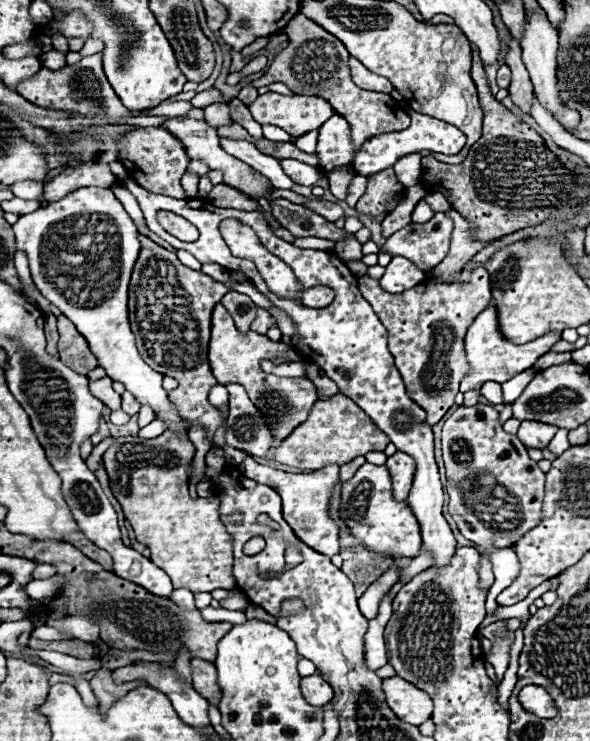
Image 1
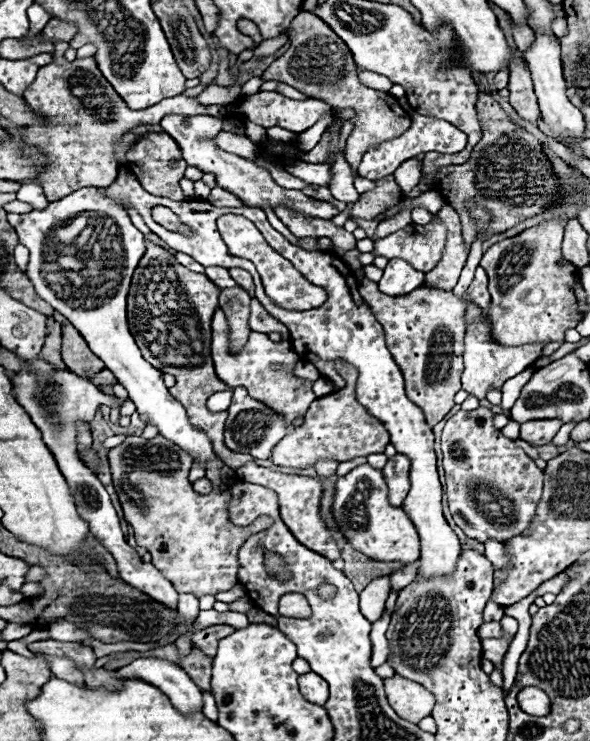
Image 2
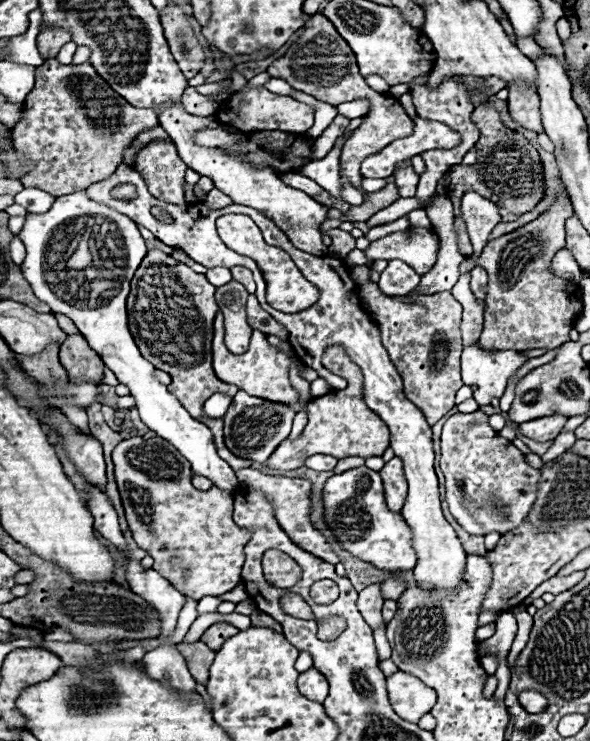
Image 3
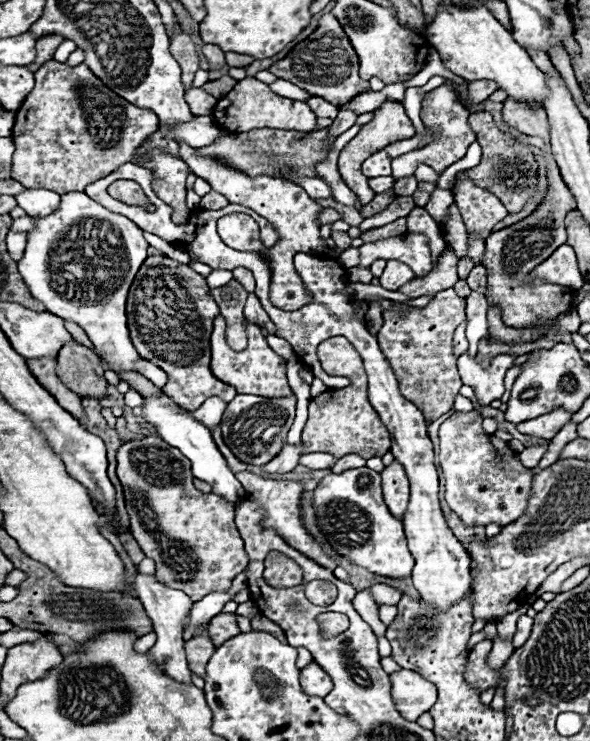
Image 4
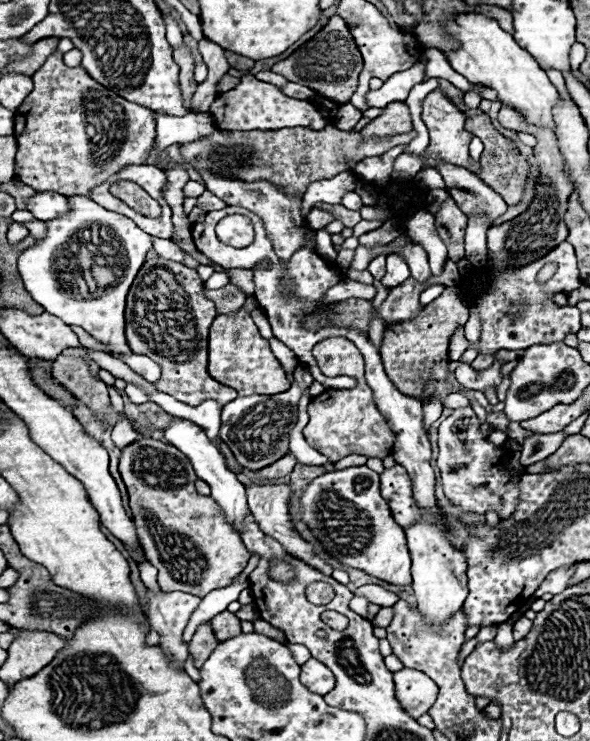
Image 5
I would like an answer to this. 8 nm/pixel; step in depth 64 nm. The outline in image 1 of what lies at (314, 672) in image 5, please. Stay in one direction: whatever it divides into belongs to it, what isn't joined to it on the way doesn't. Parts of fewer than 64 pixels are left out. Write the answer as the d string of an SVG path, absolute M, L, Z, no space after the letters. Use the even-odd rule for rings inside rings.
M318 674L302 678L300 690L302 690L302 696L308 700L308 704L312 704L312 706L324 706L324 704L328 704L332 700L332 694L334 694L330 684L324 682Z

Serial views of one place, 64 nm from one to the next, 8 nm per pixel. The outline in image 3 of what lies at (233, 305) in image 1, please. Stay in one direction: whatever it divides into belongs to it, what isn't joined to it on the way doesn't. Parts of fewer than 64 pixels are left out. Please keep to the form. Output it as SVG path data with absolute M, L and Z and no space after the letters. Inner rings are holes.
M236 280L216 290L216 302L226 322L226 346L232 354L246 352L252 336L252 328L246 324L246 300L246 288Z

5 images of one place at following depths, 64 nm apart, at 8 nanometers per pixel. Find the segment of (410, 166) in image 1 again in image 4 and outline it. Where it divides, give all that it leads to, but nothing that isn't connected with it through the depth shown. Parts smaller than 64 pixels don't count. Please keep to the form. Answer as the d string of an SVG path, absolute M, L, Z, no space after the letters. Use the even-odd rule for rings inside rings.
M404 176L394 182L396 196L412 196L416 190L416 176Z

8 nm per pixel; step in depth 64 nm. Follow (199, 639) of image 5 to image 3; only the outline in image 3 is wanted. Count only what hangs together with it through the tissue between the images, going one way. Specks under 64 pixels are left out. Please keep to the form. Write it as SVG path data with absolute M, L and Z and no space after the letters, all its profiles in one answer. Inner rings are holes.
M202 642L177 644L177 649L184 656L184 662L186 662L192 678L198 684L206 684L208 682L208 668L210 668L210 664L214 660L214 652Z

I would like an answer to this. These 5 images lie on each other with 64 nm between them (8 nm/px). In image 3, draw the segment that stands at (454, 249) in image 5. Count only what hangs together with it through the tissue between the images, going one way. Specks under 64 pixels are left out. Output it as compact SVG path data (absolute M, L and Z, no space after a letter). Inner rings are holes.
M492 102L478 104L472 120L480 128L480 140L476 144L476 164L462 166L462 168L450 168L450 184L446 188L448 198L452 200L454 212L456 212L456 232L458 232L458 246L464 256L470 256L470 238L462 212L460 212L460 200L466 192L474 190L486 200L494 202L498 206L502 222L514 222L518 216L530 212L542 198L544 198L544 164L540 160L538 148L524 138L520 132L514 132L506 128L500 120L500 114L496 112Z

